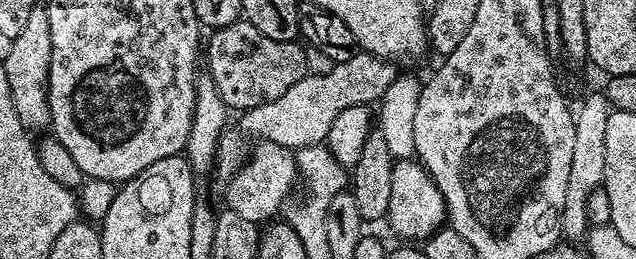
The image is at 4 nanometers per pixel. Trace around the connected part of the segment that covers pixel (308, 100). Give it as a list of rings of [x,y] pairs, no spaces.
[[[357,51],[353,59],[335,62],[329,74],[308,72],[300,81],[293,83],[281,99],[246,110],[240,116],[243,118],[239,125],[254,139],[272,141],[292,151],[322,145],[329,135],[329,127],[333,127],[333,119],[337,119],[341,111],[358,105],[370,106],[389,91],[389,83],[393,83],[397,76],[397,70],[391,65],[394,64],[390,60]]]

